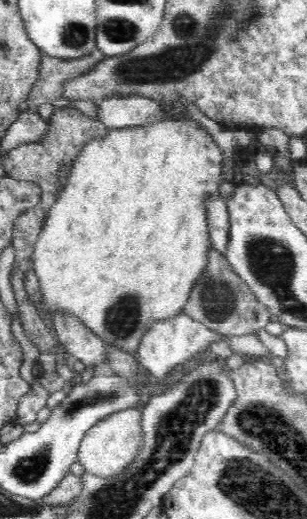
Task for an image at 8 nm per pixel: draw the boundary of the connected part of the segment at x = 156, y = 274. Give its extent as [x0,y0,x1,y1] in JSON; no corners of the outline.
[31,120,222,354]

